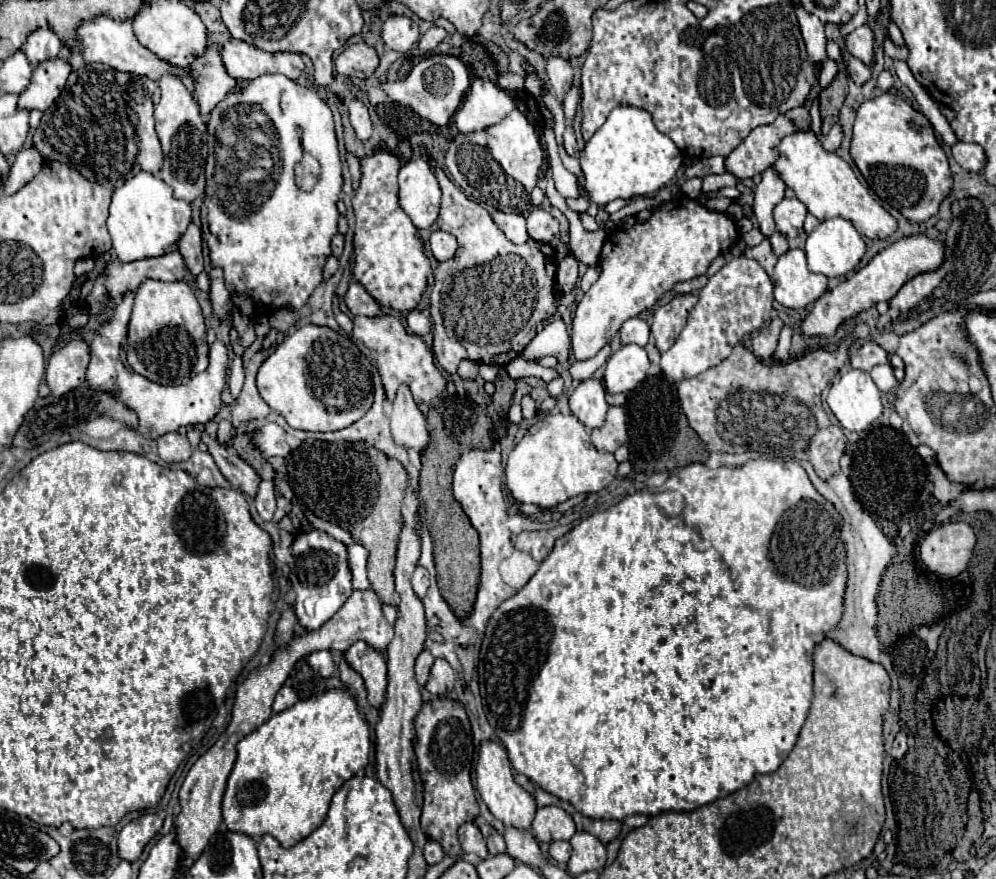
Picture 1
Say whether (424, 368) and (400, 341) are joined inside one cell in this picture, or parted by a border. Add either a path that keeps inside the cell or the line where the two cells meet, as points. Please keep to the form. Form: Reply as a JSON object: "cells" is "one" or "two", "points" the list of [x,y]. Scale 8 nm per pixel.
{"cells":"one","points":[[427,360]]}

